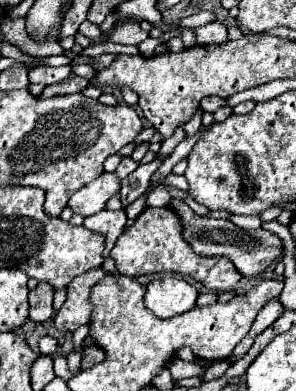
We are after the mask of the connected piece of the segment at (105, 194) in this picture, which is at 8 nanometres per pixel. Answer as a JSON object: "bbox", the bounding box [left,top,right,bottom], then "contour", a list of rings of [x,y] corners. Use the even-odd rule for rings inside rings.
{"bbox":[67,174,121,216],"contour":[[[101,174],[99,178],[95,178],[93,182],[89,182],[87,186],[79,188],[67,202],[67,206],[73,210],[73,214],[81,214],[81,216],[91,216],[99,210],[103,210],[105,202],[117,194],[121,188],[121,182],[117,178],[117,174]]]}

